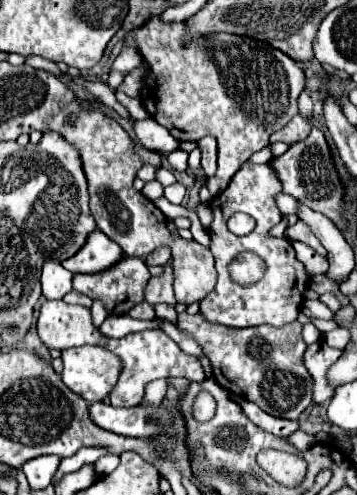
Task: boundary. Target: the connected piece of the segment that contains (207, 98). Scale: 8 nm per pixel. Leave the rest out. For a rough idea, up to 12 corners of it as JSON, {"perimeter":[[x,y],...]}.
{"perimeter":[[151,16],[141,102],[217,138],[211,196],[297,114],[303,68],[265,42]]}

